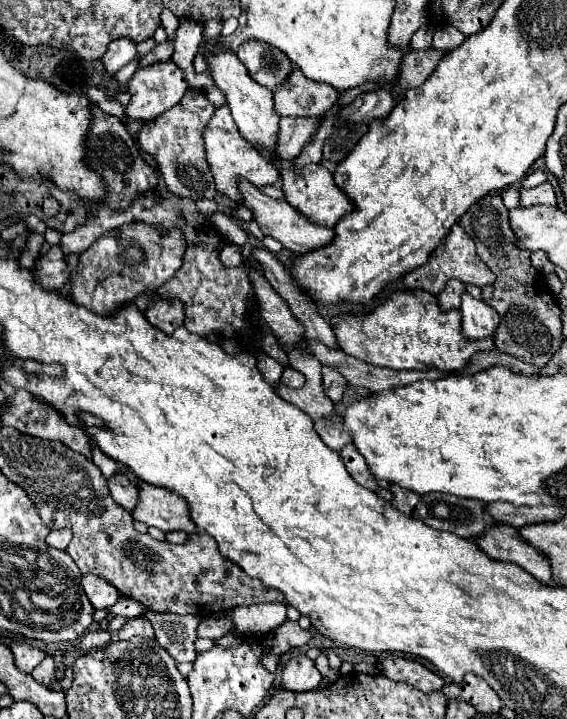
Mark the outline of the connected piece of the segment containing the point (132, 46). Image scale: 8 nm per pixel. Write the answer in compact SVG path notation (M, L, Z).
M115 39L107 53L103 55L103 63L105 69L113 75L117 73L121 67L125 67L133 57L137 55L137 43L133 43L133 39Z

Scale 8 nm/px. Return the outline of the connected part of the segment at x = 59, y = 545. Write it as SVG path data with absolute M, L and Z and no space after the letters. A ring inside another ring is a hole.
M61 529L61 531L51 531L47 535L47 545L55 547L55 549L67 549L71 541L71 531L69 529Z

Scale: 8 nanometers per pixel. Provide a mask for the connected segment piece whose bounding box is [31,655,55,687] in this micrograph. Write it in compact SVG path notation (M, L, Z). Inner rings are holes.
M47 655L47 657L43 659L43 663L41 663L41 665L37 665L37 667L33 669L33 673L31 673L31 675L35 677L35 681L37 681L37 683L41 683L41 685L49 687L51 677L55 675L55 663L53 663L53 657L51 657L51 655Z

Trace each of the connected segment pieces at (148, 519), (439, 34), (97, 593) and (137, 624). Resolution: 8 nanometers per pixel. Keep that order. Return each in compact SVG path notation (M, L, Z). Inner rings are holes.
M137 481L137 507L131 511L131 515L137 521L143 521L145 525L153 525L161 531L185 531L193 533L195 525L189 517L185 499L177 497L169 489L147 485L145 481Z
M441 27L433 35L433 49L447 53L447 51L459 47L463 41L465 41L465 35L461 35L461 31L457 31L453 27Z
M83 575L81 585L83 585L83 589L85 589L85 593L95 609L111 607L119 597L119 591L97 575Z
M139 615L139 617L127 619L127 623L119 629L117 635L119 635L119 639L131 639L135 635L149 639L149 637L153 637L153 627L151 627L151 623L143 615Z

